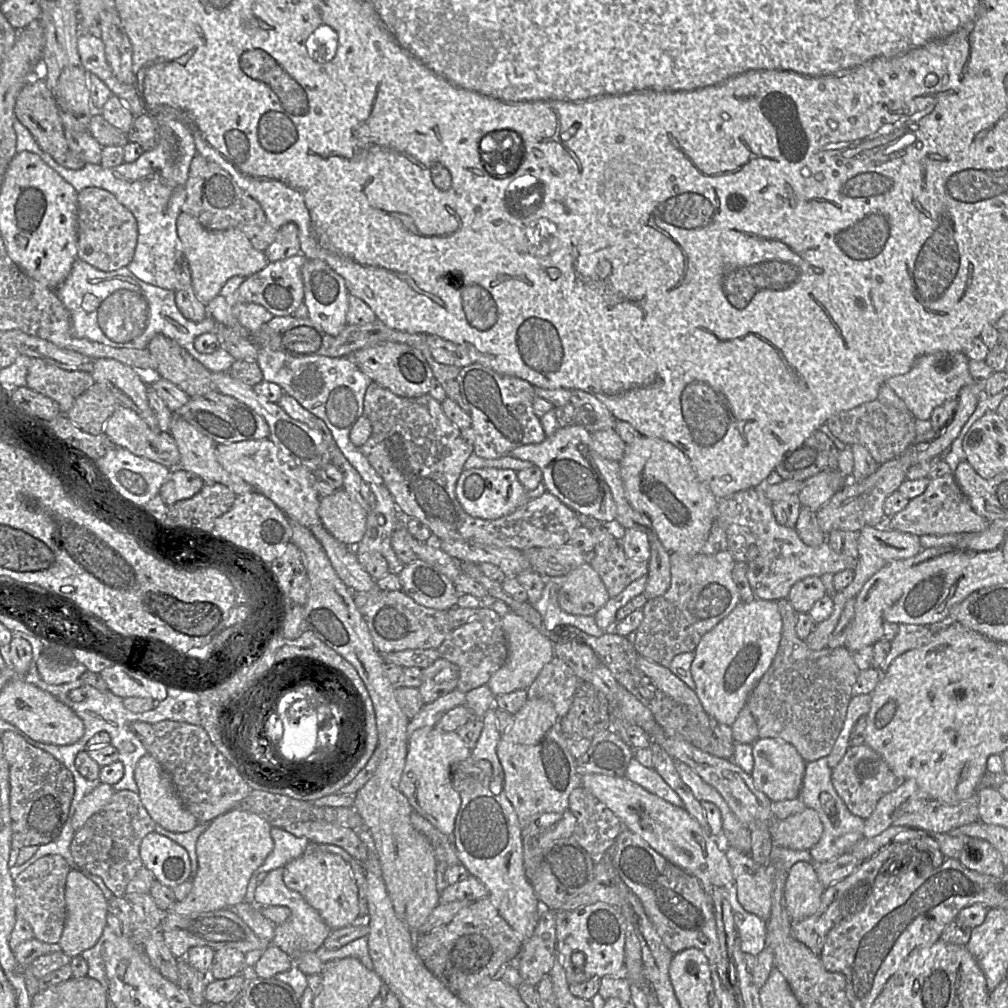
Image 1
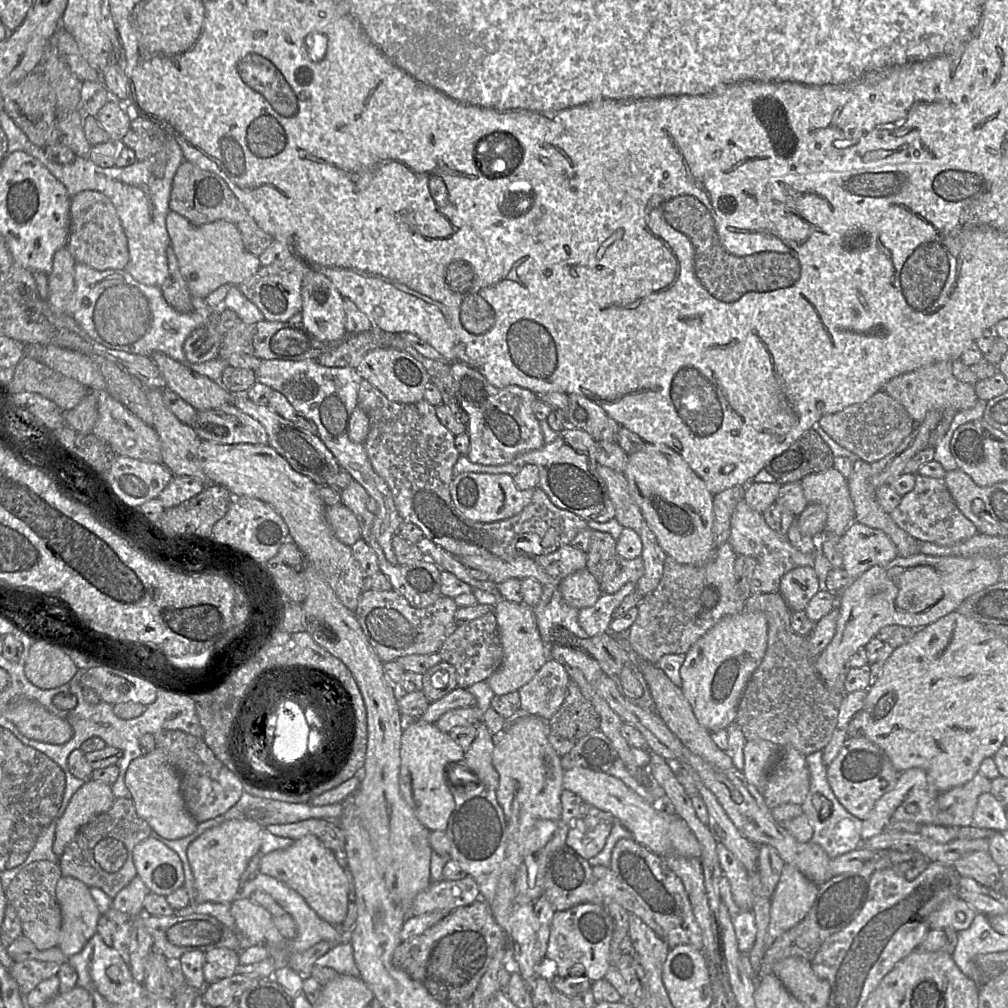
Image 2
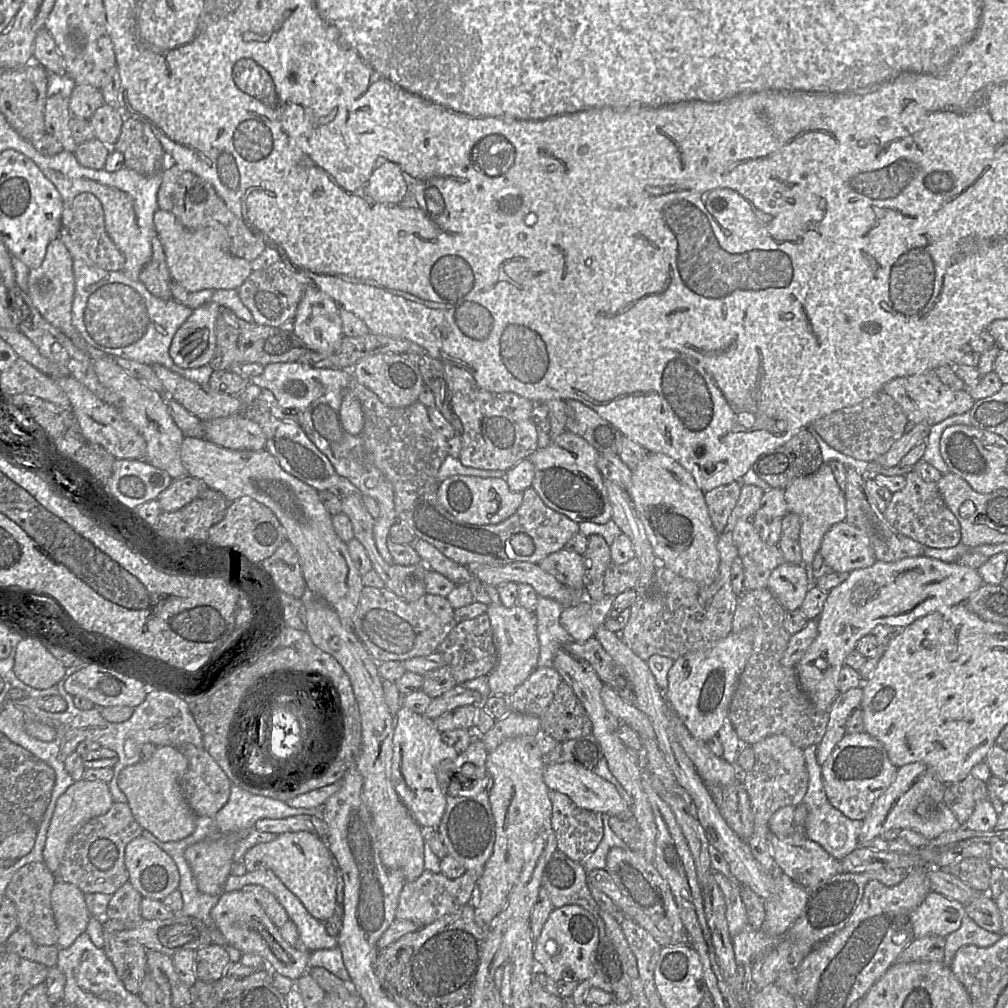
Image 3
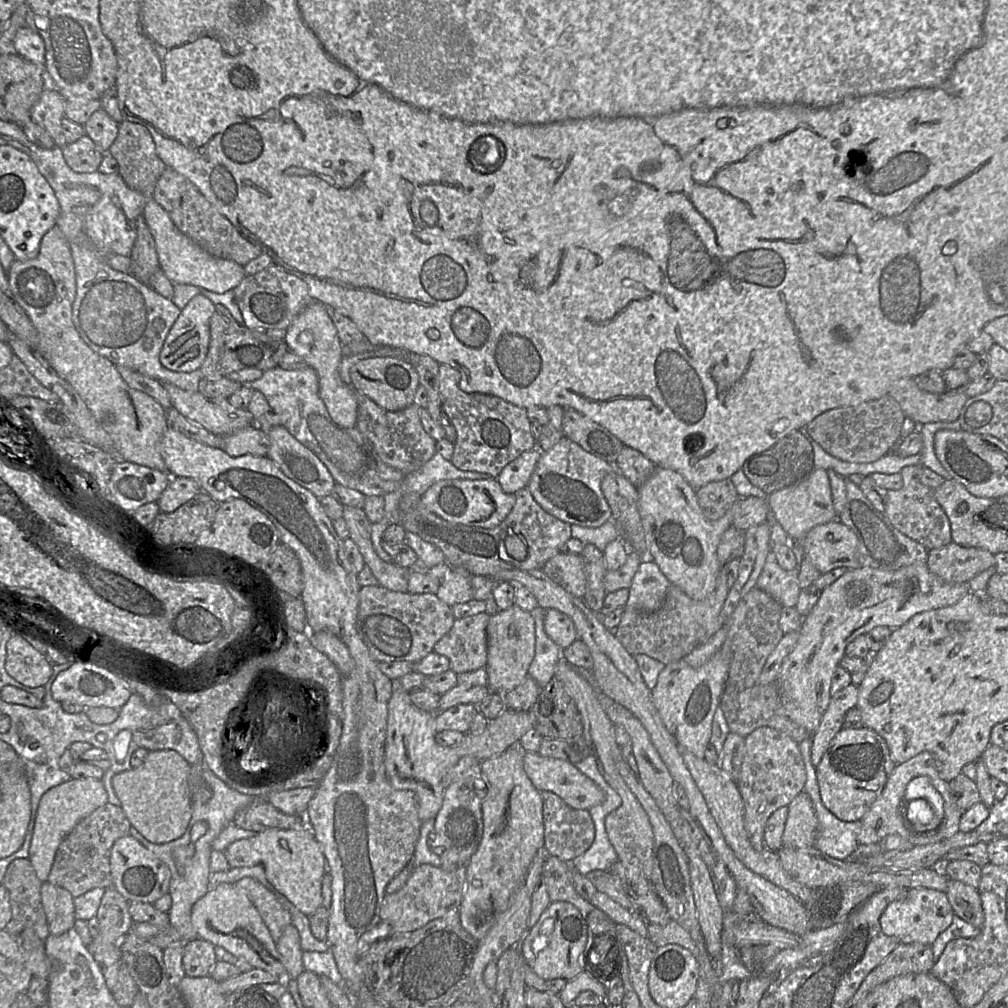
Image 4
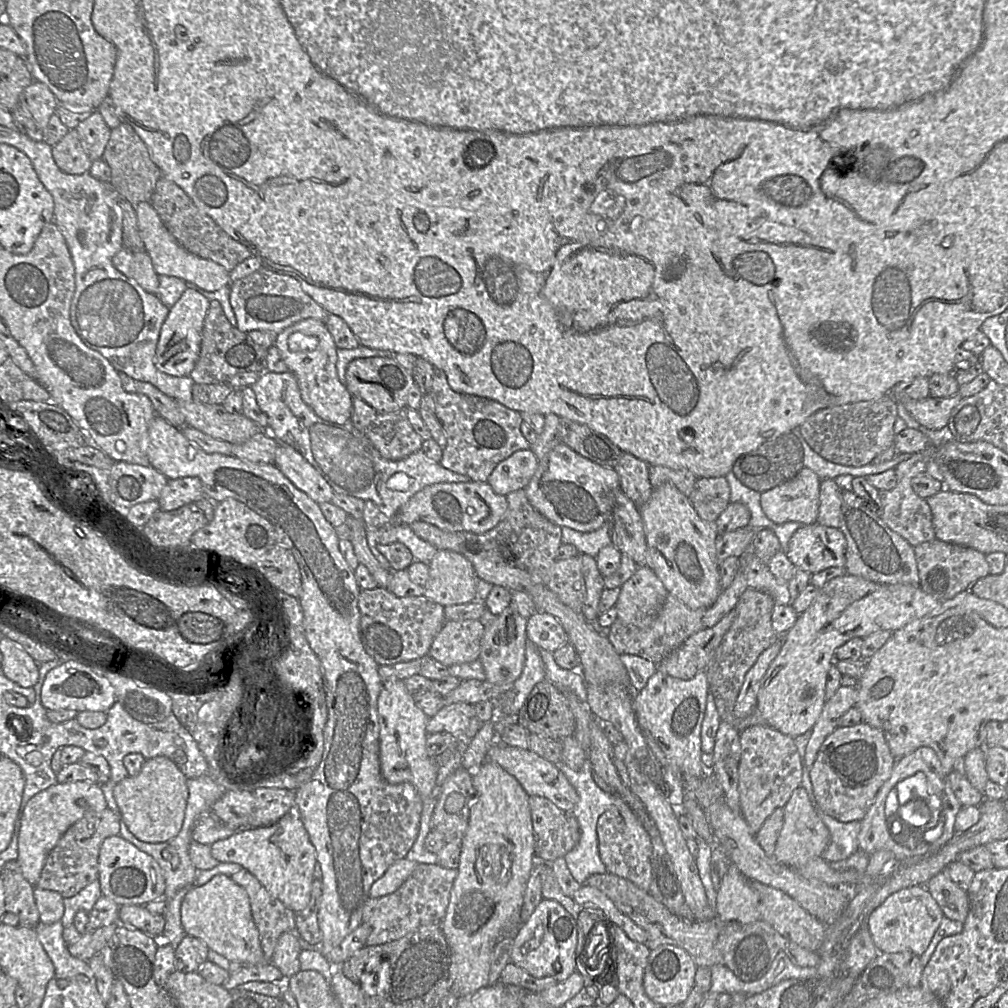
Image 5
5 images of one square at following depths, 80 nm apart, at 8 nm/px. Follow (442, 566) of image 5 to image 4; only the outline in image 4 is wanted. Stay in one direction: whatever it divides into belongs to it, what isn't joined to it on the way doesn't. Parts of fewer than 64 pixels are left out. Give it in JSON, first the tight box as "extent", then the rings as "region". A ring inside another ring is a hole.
{"extent":[435,567,473,607],"region":[[[452,567],[435,595],[450,607],[473,600],[471,576],[465,569]]]}

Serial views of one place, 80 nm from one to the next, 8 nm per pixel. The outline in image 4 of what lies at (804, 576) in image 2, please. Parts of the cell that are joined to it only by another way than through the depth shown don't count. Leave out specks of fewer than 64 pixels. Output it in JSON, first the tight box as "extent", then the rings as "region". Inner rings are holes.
{"extent":[756,552,801,607],"region":[[[770,552],[756,587],[768,593],[783,607],[795,607],[801,592],[797,567],[793,571],[782,569],[776,562],[775,555]]]}

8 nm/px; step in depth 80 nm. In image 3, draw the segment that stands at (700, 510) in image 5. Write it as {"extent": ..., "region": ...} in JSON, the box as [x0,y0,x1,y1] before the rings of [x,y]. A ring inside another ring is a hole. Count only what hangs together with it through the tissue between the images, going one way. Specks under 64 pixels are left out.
{"extent":[704,482,741,535],"region":[[[732,482],[706,492],[704,497],[709,516],[718,535],[721,535],[728,523],[729,516],[736,506],[741,494],[741,484]]]}

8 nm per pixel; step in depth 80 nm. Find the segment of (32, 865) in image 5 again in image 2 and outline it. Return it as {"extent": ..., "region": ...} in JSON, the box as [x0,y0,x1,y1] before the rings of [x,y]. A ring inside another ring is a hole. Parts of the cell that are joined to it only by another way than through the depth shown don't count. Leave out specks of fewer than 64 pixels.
{"extent":[53,779,115,857],"region":[[[93,779],[85,782],[72,796],[58,819],[53,852],[61,857],[77,833],[92,819],[108,811],[115,801],[111,785]]]}

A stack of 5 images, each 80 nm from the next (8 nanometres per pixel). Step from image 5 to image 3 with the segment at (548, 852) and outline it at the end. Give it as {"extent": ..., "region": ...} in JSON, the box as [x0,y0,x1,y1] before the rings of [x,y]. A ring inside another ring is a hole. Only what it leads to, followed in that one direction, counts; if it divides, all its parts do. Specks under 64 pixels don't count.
{"extent":[550,790,604,862],"region":[[[550,790],[551,827],[556,836],[557,850],[581,862],[599,845],[604,824],[602,813],[576,806],[566,795]]]}

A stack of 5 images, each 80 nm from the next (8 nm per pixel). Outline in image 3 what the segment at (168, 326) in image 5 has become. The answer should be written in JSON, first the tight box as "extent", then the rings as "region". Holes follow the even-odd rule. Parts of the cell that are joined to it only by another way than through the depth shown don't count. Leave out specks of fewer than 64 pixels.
{"extent":[169,301,219,369],"region":[[[211,301],[193,310],[177,330],[169,355],[173,362],[184,369],[209,364],[215,350],[215,323],[219,305]]]}

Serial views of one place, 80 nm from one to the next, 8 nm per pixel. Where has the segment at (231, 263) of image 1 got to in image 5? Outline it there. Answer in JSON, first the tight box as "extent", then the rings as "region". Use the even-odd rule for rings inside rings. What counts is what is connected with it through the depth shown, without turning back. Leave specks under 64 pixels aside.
{"extent":[136,202,231,292],"region":[[[150,202],[136,205],[137,224],[145,251],[150,256],[155,272],[160,275],[173,276],[191,282],[198,287],[212,292],[231,284],[230,272],[221,265],[200,258],[185,250],[163,224],[160,216]]]}

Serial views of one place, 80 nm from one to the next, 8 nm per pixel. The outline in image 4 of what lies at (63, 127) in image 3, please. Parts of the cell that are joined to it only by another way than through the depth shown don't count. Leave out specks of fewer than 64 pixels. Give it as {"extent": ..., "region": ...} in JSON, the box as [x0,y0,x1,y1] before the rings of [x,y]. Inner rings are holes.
{"extent":[31,71,67,146],"region":[[[46,71],[42,72],[44,90],[32,107],[31,119],[42,127],[54,139],[56,146],[67,145],[62,132],[61,122],[65,117],[66,99],[58,92],[57,86]]]}

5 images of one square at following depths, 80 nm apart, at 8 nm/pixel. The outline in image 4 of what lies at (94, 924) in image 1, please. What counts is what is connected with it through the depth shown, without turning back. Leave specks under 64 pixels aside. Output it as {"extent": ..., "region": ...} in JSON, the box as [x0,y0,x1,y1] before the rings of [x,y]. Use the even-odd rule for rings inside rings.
{"extent":[41,882,76,935],"region":[[[44,882],[41,899],[52,935],[61,935],[74,927],[76,922],[74,897],[68,890]]]}

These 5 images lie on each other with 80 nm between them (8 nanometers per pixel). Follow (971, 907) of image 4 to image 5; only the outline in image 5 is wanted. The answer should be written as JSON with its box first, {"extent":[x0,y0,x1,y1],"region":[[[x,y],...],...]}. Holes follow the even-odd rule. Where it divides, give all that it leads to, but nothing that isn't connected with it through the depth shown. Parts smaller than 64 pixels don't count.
{"extent":[924,871,969,923],"region":[[[942,871],[924,885],[948,919],[963,923],[969,912],[969,898],[966,890],[959,888]]]}

